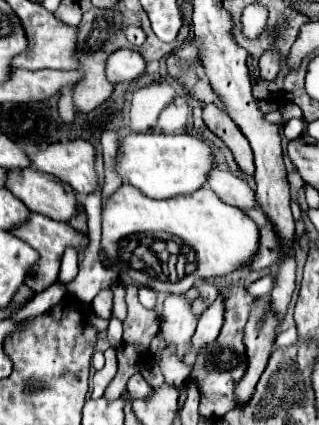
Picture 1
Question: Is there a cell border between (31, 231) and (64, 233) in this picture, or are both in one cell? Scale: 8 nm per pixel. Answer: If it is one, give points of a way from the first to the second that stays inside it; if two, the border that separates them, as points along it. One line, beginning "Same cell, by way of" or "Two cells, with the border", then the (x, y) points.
Same cell, by way of (46, 222)

